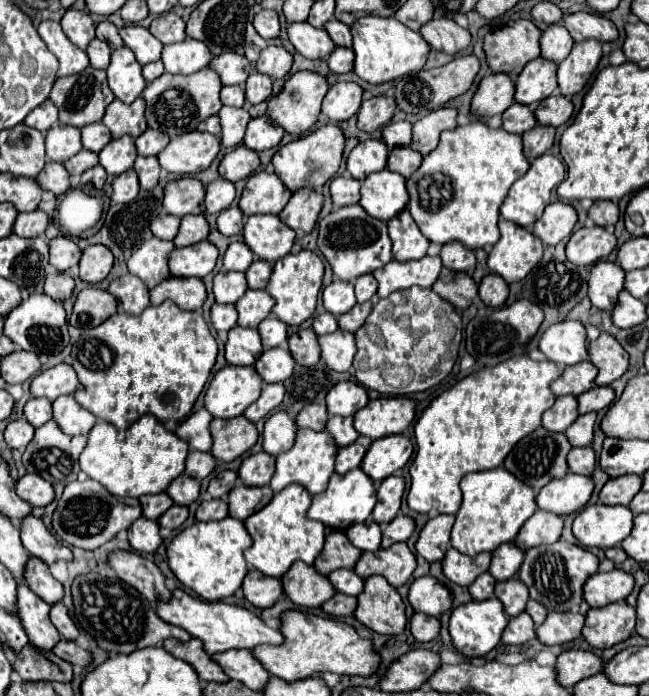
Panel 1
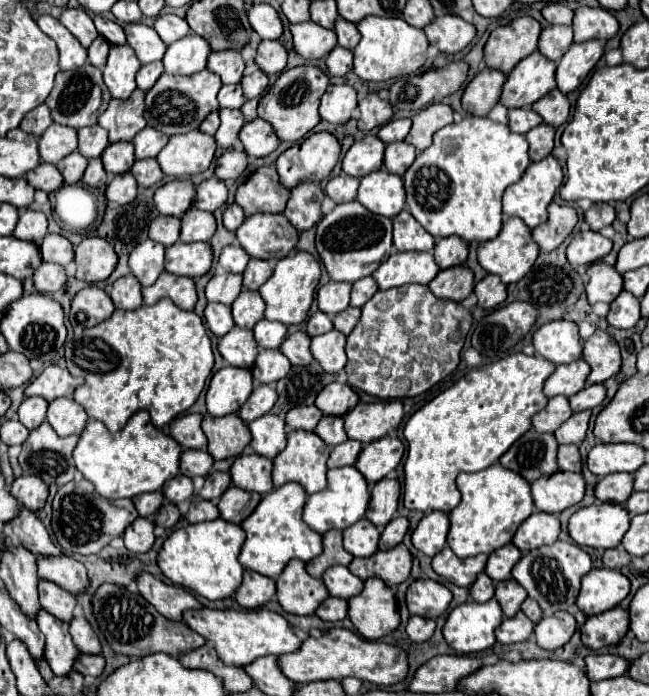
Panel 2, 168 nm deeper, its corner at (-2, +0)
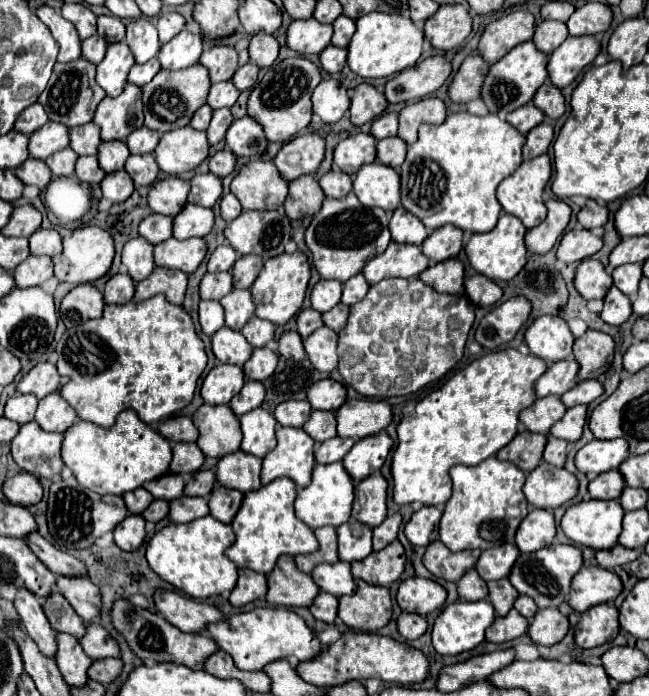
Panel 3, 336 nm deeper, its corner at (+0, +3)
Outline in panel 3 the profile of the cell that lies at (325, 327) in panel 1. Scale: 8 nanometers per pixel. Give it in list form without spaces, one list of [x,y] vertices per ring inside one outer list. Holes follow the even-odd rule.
[[[306,308],[298,314],[296,318],[296,324],[298,324],[298,334],[302,338],[306,338],[308,334],[312,334],[314,330],[318,330],[322,326],[322,314],[312,310],[312,308]]]

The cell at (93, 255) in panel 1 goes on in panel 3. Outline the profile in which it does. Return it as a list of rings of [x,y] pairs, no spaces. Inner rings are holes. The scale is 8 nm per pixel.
[[[80,226],[72,232],[70,238],[62,240],[62,254],[52,256],[54,262],[54,276],[60,282],[70,282],[70,284],[86,284],[86,282],[94,282],[98,278],[102,278],[112,264],[114,258],[114,244],[112,244],[112,236],[110,232],[98,228],[98,226]]]

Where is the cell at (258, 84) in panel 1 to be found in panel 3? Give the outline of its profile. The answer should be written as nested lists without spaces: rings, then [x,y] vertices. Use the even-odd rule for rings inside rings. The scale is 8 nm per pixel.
[[[244,64],[236,70],[236,74],[232,76],[232,82],[242,92],[242,90],[248,90],[256,84],[256,76],[258,76],[258,66],[256,64]]]

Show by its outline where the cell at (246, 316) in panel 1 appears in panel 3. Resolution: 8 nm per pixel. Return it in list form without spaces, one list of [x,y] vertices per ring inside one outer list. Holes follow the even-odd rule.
[[[230,290],[220,300],[220,304],[226,314],[226,326],[232,330],[242,330],[242,326],[254,316],[254,302],[250,290]]]

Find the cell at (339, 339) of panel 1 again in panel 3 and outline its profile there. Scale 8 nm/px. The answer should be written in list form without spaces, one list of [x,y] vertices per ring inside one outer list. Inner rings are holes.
[[[326,326],[318,328],[304,340],[304,350],[316,370],[332,372],[338,366],[336,342],[338,342],[338,334]]]

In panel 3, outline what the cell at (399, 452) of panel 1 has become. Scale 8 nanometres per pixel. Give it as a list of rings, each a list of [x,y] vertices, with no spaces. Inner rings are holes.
[[[386,432],[366,436],[352,446],[352,450],[342,460],[342,464],[350,474],[350,478],[354,482],[360,482],[366,476],[370,476],[374,470],[382,468],[390,450],[392,450],[392,440]]]

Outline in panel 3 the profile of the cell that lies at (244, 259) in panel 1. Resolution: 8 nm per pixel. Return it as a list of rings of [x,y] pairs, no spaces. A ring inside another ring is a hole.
[[[222,244],[212,252],[206,268],[208,272],[228,272],[234,262],[236,262],[236,250],[228,244]]]

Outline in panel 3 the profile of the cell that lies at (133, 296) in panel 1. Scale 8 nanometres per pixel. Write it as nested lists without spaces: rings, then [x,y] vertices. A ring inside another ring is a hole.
[[[114,274],[110,276],[110,280],[106,282],[104,288],[104,300],[108,304],[124,304],[130,302],[134,296],[134,280],[128,274]]]

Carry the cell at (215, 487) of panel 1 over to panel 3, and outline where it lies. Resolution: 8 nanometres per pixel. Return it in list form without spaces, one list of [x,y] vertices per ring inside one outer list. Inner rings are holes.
[[[200,470],[200,472],[194,472],[192,478],[188,480],[186,488],[184,488],[184,494],[186,496],[202,496],[202,498],[208,498],[212,488],[216,484],[216,476],[212,470]]]

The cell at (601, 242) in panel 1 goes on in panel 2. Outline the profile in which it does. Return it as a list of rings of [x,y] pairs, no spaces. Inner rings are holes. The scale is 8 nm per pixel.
[[[582,231],[574,235],[568,245],[568,259],[572,265],[592,265],[594,261],[602,259],[612,251],[612,241],[602,237],[596,231]]]

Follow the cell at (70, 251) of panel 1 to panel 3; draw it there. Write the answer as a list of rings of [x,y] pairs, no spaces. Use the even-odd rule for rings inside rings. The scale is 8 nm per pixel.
[[[38,230],[30,236],[30,254],[54,256],[62,252],[62,238],[56,230]]]

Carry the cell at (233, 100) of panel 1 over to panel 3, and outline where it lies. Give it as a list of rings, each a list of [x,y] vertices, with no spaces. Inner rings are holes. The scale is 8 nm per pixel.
[[[228,80],[228,82],[212,84],[206,102],[208,102],[208,106],[210,106],[212,110],[218,110],[218,108],[230,108],[230,106],[236,102],[238,96],[240,96],[240,92],[238,92],[236,86],[232,84],[232,80]]]

